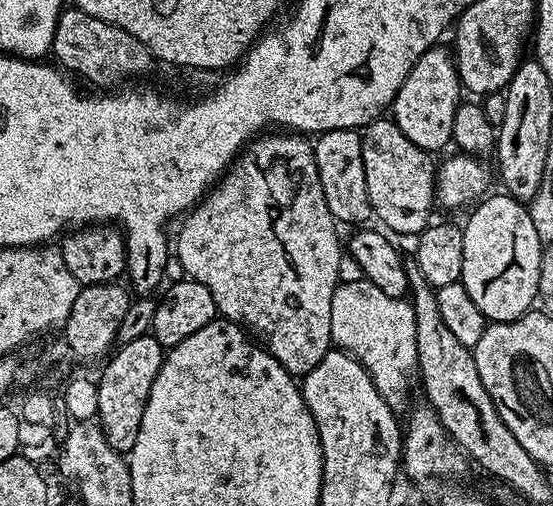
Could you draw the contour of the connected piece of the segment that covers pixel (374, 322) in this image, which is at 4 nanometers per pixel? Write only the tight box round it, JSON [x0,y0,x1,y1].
[331,277,418,409]

